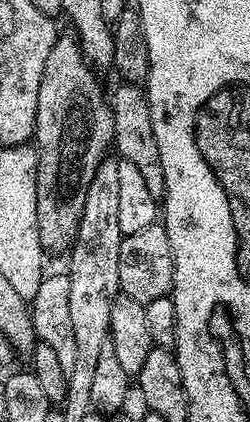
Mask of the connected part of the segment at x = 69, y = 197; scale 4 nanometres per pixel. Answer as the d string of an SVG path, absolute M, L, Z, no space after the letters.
M60 34L49 53L49 61L45 61L45 69L41 73L41 89L37 93L37 117L33 147L37 152L35 164L35 180L37 181L37 233L48 256L66 256L70 252L78 235L78 225L82 219L85 206L86 190L93 175L97 173L100 163L108 154L115 141L113 113L108 96L103 95L99 83L87 69L83 48L74 34Z

